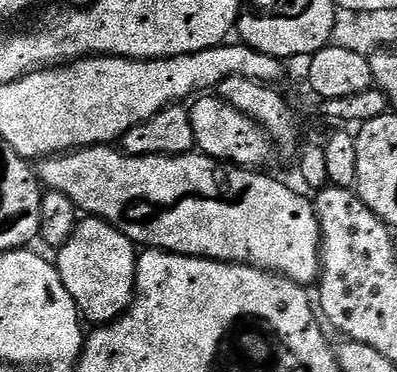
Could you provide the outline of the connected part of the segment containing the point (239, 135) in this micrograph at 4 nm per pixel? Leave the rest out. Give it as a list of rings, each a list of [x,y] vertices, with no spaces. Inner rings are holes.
[[[203,95],[195,106],[190,106],[195,149],[206,157],[230,163],[236,167],[263,167],[271,157],[273,142],[257,121],[251,121],[241,111],[233,108],[228,101],[217,95]]]

